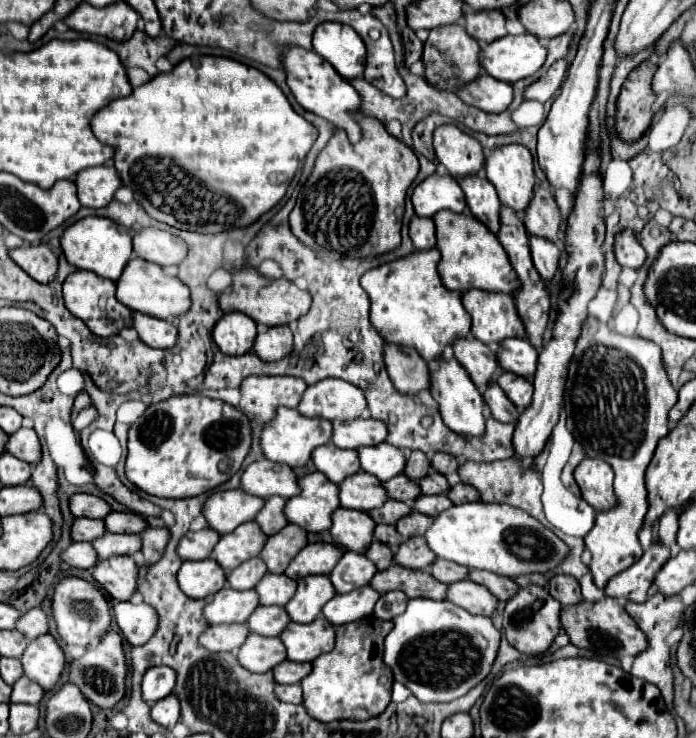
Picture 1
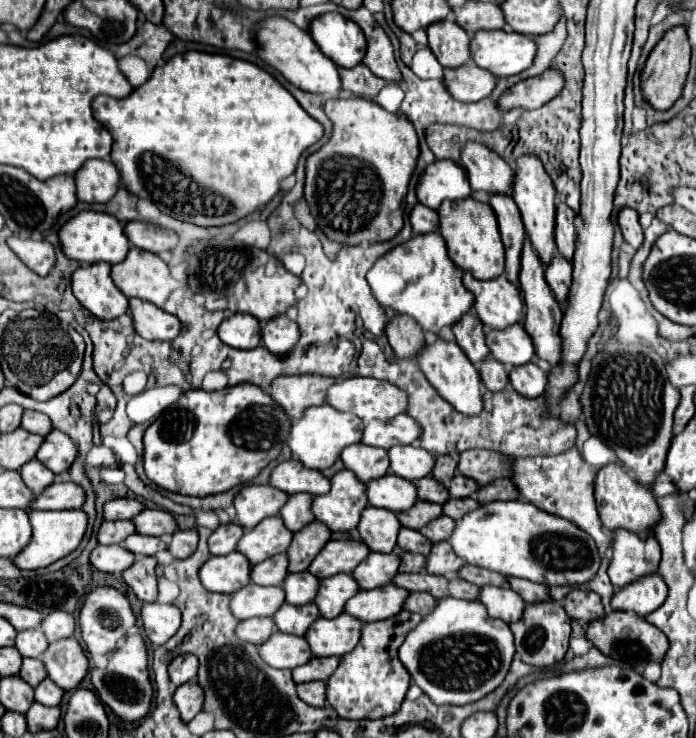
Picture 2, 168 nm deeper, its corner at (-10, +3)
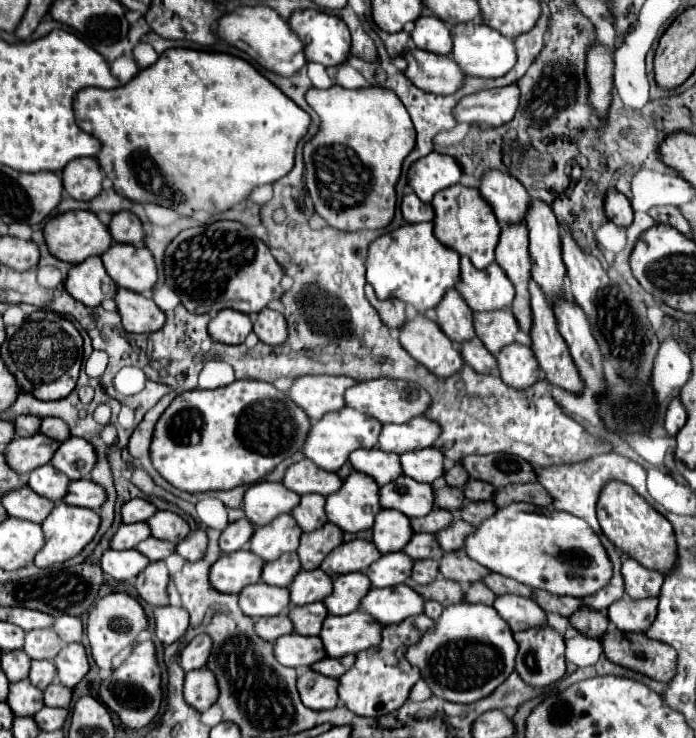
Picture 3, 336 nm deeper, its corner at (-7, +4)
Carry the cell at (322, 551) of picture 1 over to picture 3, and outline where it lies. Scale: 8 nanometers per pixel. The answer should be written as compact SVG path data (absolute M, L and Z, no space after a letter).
M351 540L335 548L321 564L321 570L329 574L331 578L337 578L341 574L349 572L359 572L369 568L375 560L379 560L381 554L377 552L375 544L369 540Z

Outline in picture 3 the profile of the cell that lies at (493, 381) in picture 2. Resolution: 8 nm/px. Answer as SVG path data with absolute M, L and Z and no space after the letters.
M473 338L469 344L461 344L461 356L475 372L481 374L491 374L497 368L495 356L477 338Z

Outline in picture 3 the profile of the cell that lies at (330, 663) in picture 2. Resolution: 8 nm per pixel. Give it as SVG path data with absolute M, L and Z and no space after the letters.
M347 654L347 656L341 656L341 658L325 658L317 664L313 664L311 668L321 672L323 676L329 676L329 678L339 678L341 674L345 674L355 662L355 656L353 654Z

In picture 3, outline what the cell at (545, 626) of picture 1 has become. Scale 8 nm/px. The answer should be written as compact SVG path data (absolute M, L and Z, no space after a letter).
M551 626L515 632L519 644L515 670L525 684L545 688L565 676L565 642Z

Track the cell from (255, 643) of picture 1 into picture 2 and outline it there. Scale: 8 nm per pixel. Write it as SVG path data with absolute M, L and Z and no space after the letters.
M274 631L270 639L258 647L258 651L262 661L274 669L294 669L312 657L304 637L286 635L282 631Z

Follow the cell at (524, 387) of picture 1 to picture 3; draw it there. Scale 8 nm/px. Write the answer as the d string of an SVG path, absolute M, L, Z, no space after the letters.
M513 342L507 344L497 356L497 366L501 380L513 388L529 388L537 382L537 360L533 356L533 350L525 344Z

